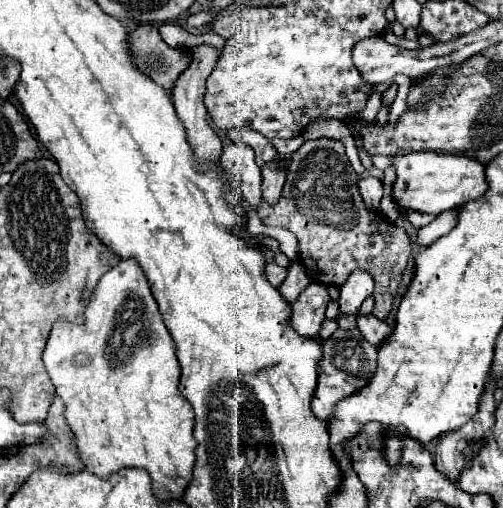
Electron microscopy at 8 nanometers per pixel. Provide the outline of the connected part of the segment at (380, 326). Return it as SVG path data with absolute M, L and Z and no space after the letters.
M358 313L356 315L356 327L362 333L362 337L376 347L390 335L390 327L384 321L376 319L372 313L370 315L360 315Z

